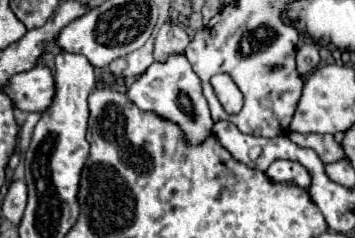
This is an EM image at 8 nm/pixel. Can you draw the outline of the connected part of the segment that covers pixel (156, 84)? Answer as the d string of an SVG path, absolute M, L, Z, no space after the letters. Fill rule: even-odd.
M169 56L167 62L153 62L149 70L129 86L127 96L137 108L175 122L181 128L187 144L201 144L213 136L215 122L209 116L209 106L201 92L201 80L197 80L197 74L185 56Z

